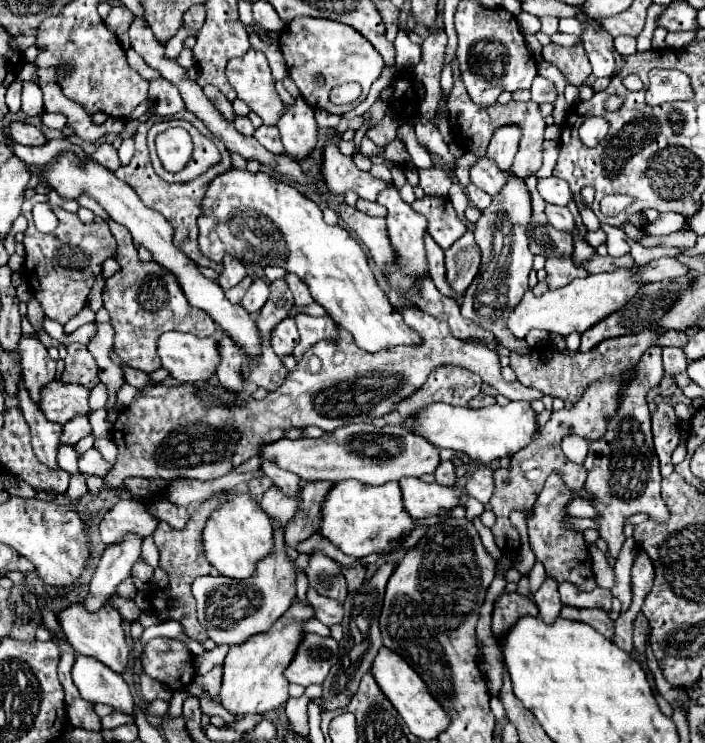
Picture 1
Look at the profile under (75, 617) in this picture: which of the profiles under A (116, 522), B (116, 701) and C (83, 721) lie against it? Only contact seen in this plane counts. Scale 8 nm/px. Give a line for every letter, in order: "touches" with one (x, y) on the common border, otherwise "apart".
A: apart
B: touches (100, 662)
C: touches (71, 646)

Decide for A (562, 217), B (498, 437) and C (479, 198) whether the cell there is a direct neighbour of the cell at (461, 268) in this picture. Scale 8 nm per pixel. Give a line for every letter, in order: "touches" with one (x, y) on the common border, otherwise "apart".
A: apart
B: apart
C: apart

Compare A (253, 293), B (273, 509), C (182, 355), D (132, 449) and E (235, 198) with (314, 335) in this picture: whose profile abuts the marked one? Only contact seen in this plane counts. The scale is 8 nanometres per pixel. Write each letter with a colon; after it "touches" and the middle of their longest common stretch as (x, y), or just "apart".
A: apart
B: apart
C: apart
D: touches (319, 341)
E: touches (333, 321)

